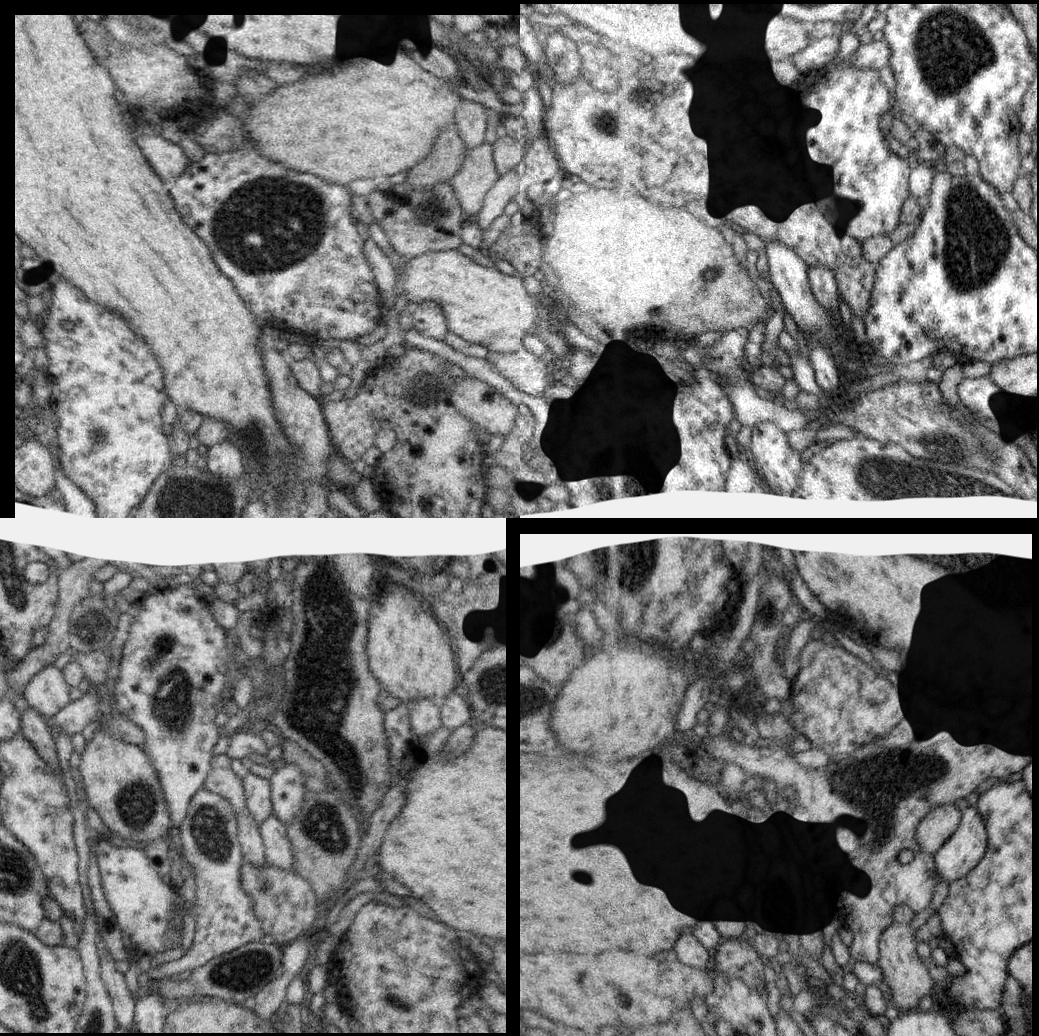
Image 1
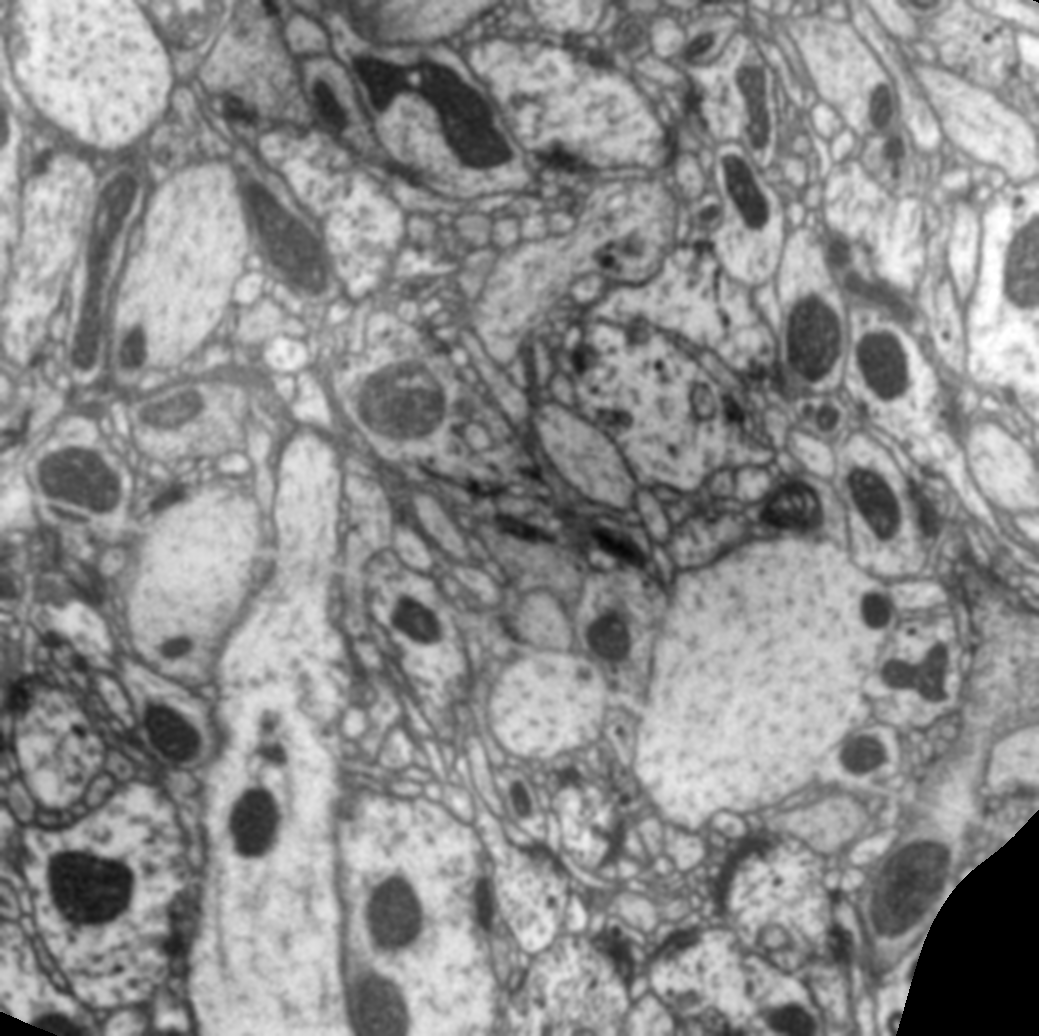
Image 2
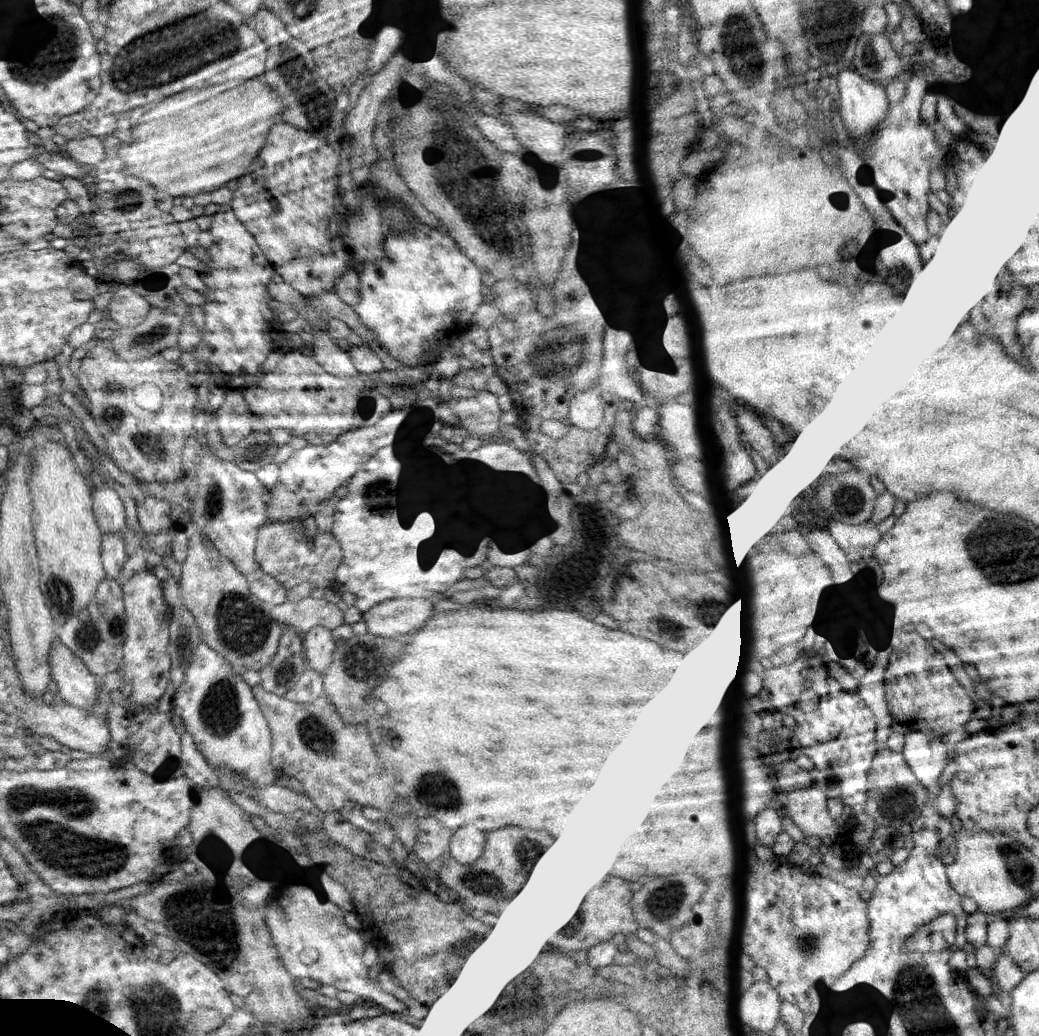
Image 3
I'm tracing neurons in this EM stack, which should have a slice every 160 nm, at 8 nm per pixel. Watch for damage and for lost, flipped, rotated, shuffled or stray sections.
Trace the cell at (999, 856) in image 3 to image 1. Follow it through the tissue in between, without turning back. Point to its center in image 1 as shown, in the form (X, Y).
(909, 980)

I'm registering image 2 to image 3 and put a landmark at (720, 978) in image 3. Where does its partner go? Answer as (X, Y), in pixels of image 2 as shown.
(893, 816)

